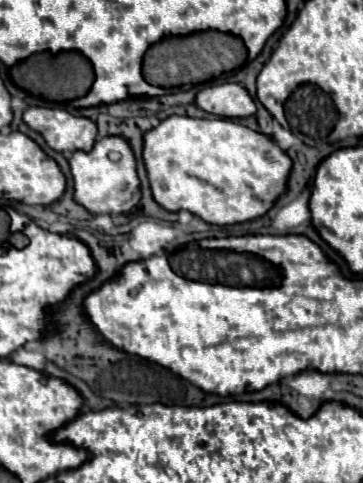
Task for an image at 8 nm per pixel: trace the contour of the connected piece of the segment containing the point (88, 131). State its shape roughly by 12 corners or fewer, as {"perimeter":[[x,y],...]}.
{"perimeter":[[30,107],[24,121],[60,153],[90,151],[92,119]]}

